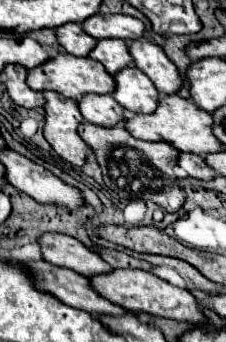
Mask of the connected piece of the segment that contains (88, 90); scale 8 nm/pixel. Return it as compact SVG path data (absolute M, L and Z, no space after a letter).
M67 52L55 54L55 58L45 62L43 66L29 70L27 84L33 90L53 90L63 94L65 98L75 98L75 100L83 98L85 94L111 94L111 90L115 90L115 78L109 76L109 72L103 70L103 66L99 66L99 62L91 58L75 58Z

